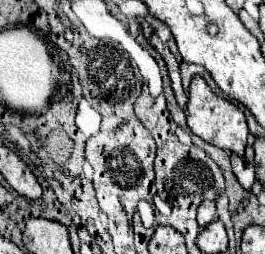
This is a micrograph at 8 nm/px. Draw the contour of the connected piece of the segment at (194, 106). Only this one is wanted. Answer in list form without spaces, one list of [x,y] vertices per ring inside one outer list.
[[[195,76],[191,80],[189,102],[187,102],[187,126],[193,134],[197,134],[205,142],[209,142],[221,150],[229,150],[237,156],[243,156],[243,152],[245,152],[245,142],[249,136],[245,114],[233,102],[215,94],[201,76]]]

